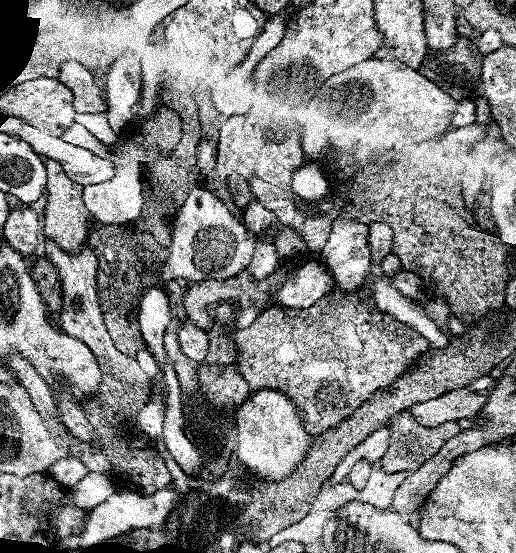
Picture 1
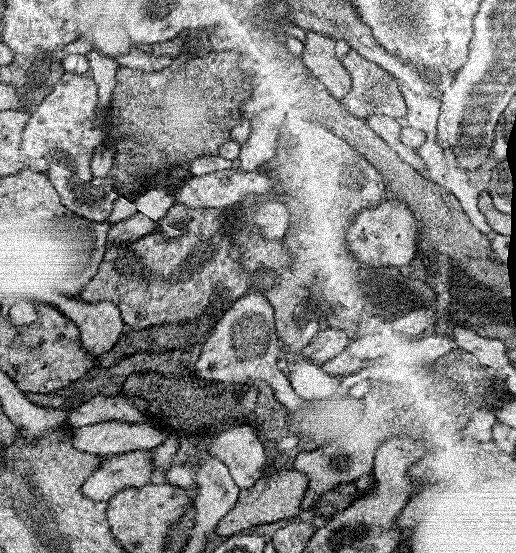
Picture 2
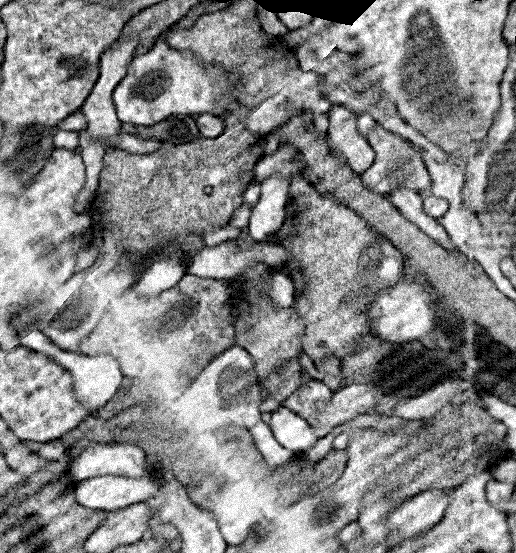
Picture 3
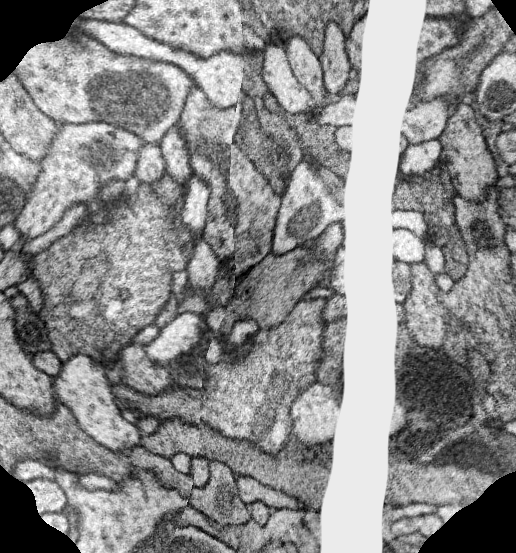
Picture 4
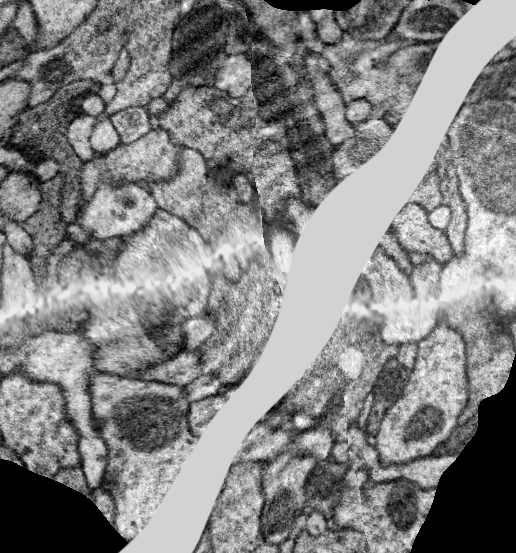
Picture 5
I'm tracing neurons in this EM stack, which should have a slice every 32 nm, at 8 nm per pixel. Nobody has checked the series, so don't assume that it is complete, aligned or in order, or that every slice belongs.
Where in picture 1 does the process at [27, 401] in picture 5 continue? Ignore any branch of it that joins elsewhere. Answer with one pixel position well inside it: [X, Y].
[213, 32]

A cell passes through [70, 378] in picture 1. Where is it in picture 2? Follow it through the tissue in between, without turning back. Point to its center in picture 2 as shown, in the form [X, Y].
[365, 532]

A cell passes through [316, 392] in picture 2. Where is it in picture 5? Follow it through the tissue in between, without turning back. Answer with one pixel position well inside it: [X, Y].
[103, 136]

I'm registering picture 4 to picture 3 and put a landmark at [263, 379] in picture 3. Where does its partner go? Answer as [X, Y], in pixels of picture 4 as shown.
[310, 247]

